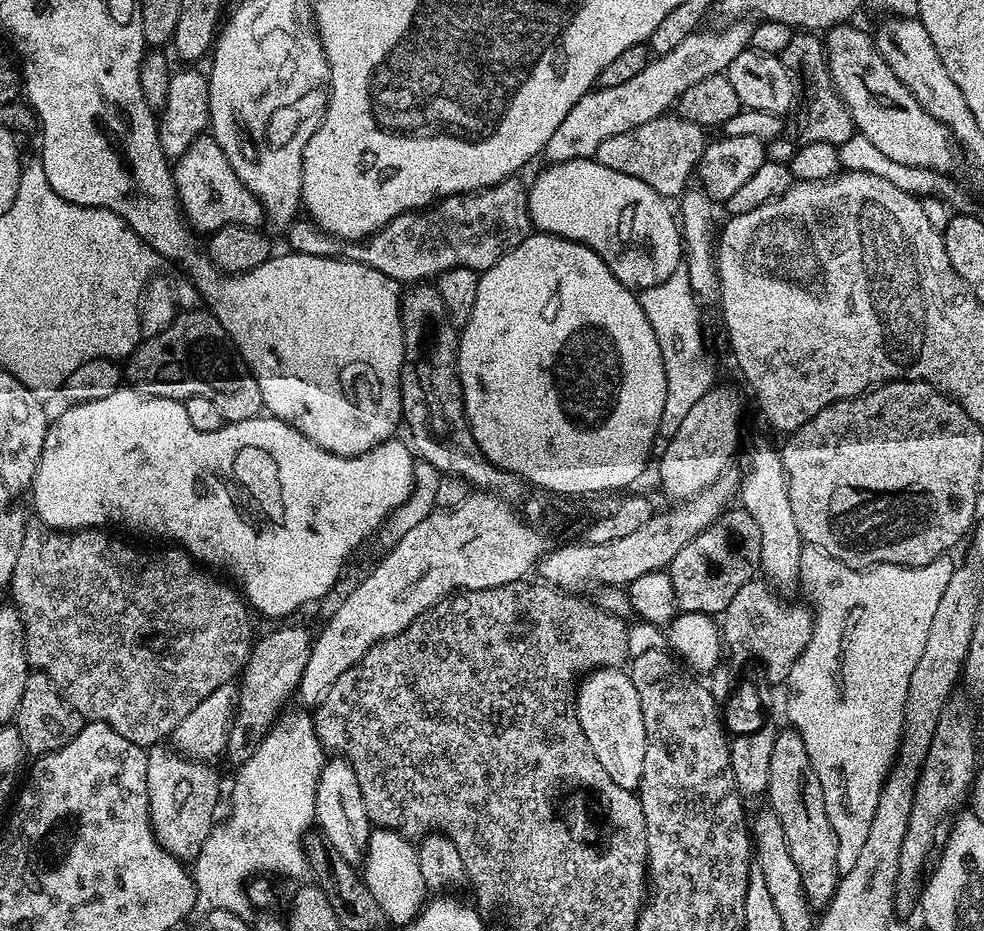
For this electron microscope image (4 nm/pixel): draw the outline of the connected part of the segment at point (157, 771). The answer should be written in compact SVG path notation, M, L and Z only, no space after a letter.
M156 746L148 752L148 809L156 841L181 862L195 861L217 823L220 780L203 760L191 759L171 747Z

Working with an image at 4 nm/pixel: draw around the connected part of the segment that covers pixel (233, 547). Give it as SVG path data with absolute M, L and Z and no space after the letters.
M121 386L117 392L106 398L77 402L72 408L63 409L57 416L60 417L57 420L55 417L48 425L48 433L40 455L40 467L36 469L36 476L32 479L30 489L32 504L36 507L35 519L39 523L57 530L96 530L104 526L107 520L117 520L118 523L129 524L140 532L153 532L156 536L165 536L168 542L175 542L201 565L212 570L221 568L222 571L229 572L245 601L264 616L286 616L295 608L326 595L335 586L348 555L367 536L374 535L383 526L384 519L395 508L402 507L412 492L414 452L405 441L404 445L402 441L396 440L397 438L384 440L368 452L357 456L339 456L322 450L298 430L294 430L271 414L261 414L237 424L225 423L217 432L199 432L194 430L194 426L190 426L181 401L153 396L143 397L128 386Z

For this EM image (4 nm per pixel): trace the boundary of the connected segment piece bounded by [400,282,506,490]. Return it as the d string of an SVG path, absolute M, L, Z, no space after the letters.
M417 282L403 293L400 301L400 321L404 324L404 365L400 368L400 410L402 413L403 423L408 423L408 432L412 435L410 439L411 447L414 449L415 455L420 456L432 468L437 468L437 473L457 476L464 479L465 482L476 490L500 490L504 480L505 473L501 472L495 464L492 464L483 454L480 453L480 447L476 444L476 439L472 436L472 431L468 425L468 416L464 413L464 391L460 389L460 378L456 371L456 350L460 346L460 337L458 335L458 325L450 318L450 314L446 308L446 302L442 302L442 294L438 294L435 283Z

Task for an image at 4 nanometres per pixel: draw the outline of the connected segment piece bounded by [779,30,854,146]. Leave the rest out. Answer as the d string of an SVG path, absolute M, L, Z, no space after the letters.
M812 30L797 31L790 38L786 50L780 52L779 58L789 72L802 81L802 95L790 116L790 132L792 128L795 143L802 145L810 142L830 142L837 146L845 144L854 135L852 115L844 105L843 98L836 92L828 73L828 55L824 52L823 39Z

